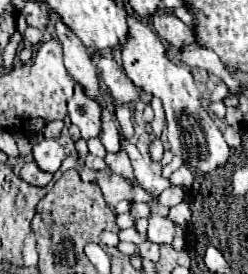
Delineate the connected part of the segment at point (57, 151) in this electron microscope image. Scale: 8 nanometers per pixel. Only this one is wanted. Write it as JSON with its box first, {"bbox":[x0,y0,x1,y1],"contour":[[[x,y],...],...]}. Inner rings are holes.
{"bbox":[32,138,66,172],"contour":[[[56,138],[42,140],[40,144],[36,144],[32,148],[32,152],[34,152],[34,160],[36,160],[38,168],[42,168],[46,172],[56,172],[60,168],[62,160],[66,158],[64,146]]]}

